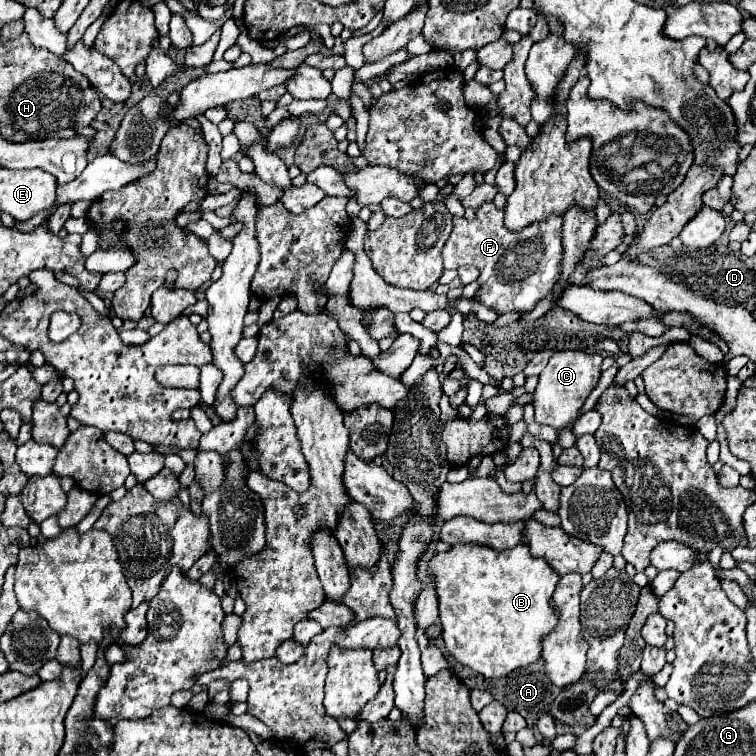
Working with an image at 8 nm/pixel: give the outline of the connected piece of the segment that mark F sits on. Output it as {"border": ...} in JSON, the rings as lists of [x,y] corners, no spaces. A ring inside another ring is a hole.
{"border":[[[484,203],[476,211],[474,221],[454,217],[454,229],[442,249],[444,267],[474,265],[480,269],[478,299],[482,305],[498,311],[498,315],[516,311],[526,313],[542,301],[560,275],[562,259],[562,217],[552,215],[542,223],[534,223],[522,231],[508,231],[504,227],[504,211],[496,209],[494,203]]]}

